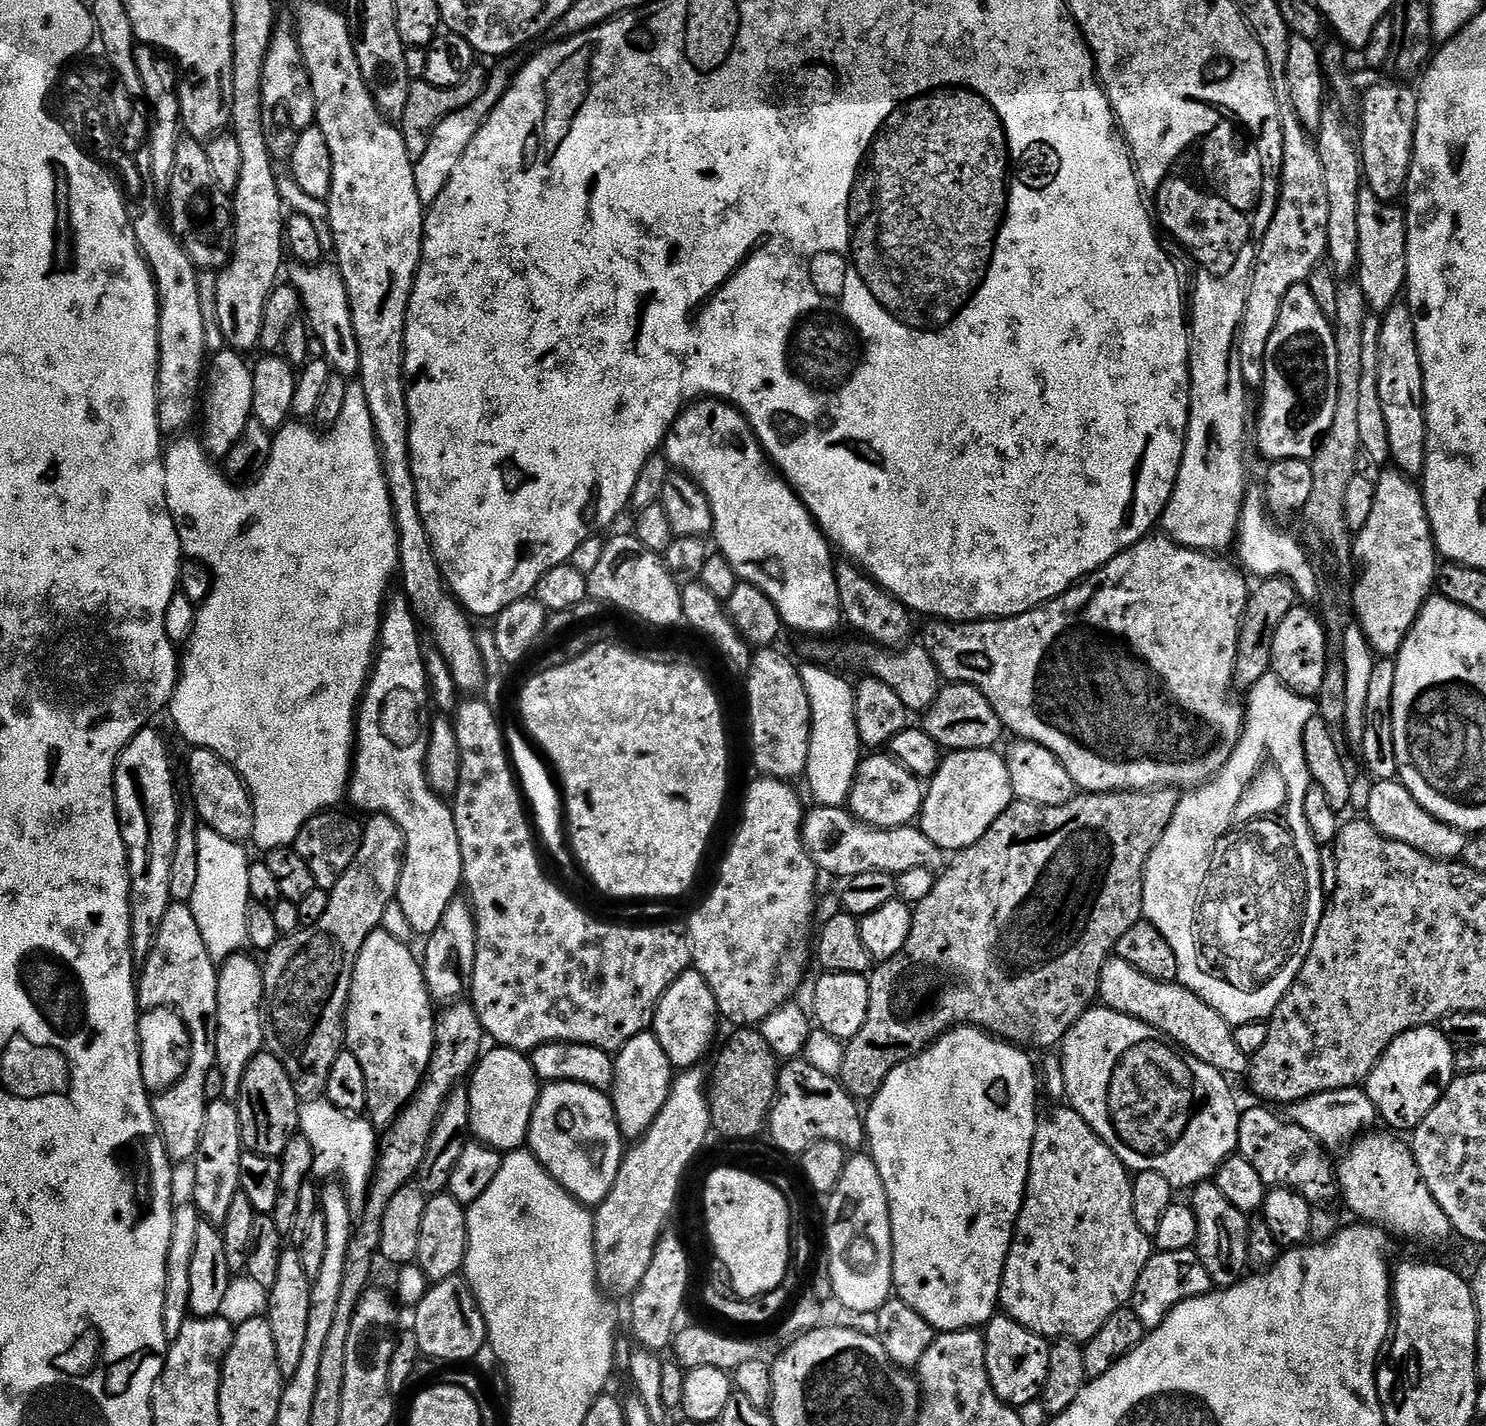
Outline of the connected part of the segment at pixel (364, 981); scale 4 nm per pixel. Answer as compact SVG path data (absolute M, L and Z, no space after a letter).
M383 930L370 933L362 942L362 950L356 959L354 974L352 975L352 989L348 995L348 1013L344 1015L344 1039L346 1041L346 1048L347 1051L354 1054L354 1058L358 1058L358 1062L362 1065L362 1070L366 1074L366 1090L368 1091L367 1115L370 1117L371 1123L380 1130L387 1129L388 1125L393 1124L401 1110L408 1104L408 1101L416 1095L416 1091L419 1090L421 1082L424 1081L424 1075L428 1072L428 1067L432 1061L432 1051L436 1045L437 1017L434 1015L434 1012L432 1016L434 999L428 990L427 982L424 980L424 969L421 961L418 958L416 961L415 954L403 944L404 942L401 937L392 936L389 932Z

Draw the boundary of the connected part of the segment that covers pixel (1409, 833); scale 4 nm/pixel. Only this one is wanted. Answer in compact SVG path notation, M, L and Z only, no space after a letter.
M1399 779L1376 780L1373 783L1366 819L1386 838L1390 838L1394 842L1406 842L1406 846L1412 846L1414 850L1432 856L1435 860L1456 862L1464 855L1465 833L1434 818L1434 814L1430 814L1422 806L1418 806L1414 794L1410 794L1410 790L1406 790L1406 786L1400 783Z

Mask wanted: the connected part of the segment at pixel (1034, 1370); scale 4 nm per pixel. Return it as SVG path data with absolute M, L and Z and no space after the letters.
M997 1314L988 1324L988 1329L983 1329L984 1349L986 1350L986 1370L990 1378L990 1386L994 1394L1004 1404L1010 1404L1013 1408L1023 1409L1023 1404L1039 1401L1041 1392L1044 1391L1044 1383L1050 1370L1050 1344L1047 1339L1014 1322L1009 1316Z

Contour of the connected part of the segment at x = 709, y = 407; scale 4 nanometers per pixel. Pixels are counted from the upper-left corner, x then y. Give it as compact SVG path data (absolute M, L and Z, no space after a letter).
M701 398L687 405L668 431L666 452L667 448L669 462L686 475L693 476L700 483L697 484L699 491L709 500L719 555L730 562L737 581L757 587L774 604L789 629L808 632L804 634L828 634L824 632L841 627L840 595L830 541L816 525L796 491L779 471L774 470L740 409L715 398Z

